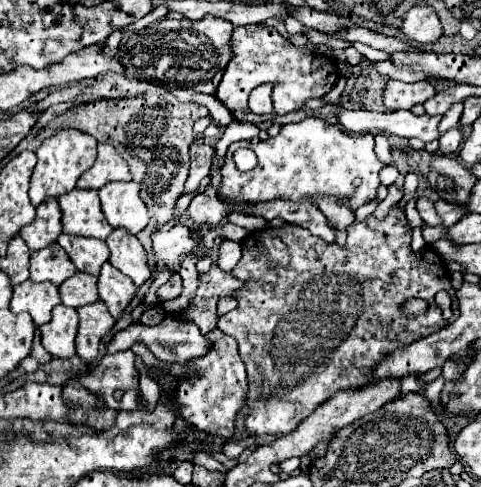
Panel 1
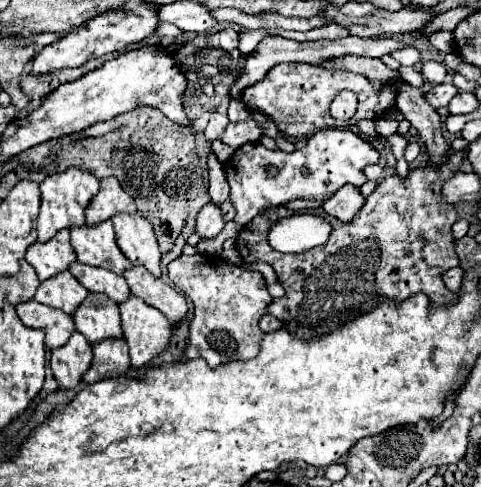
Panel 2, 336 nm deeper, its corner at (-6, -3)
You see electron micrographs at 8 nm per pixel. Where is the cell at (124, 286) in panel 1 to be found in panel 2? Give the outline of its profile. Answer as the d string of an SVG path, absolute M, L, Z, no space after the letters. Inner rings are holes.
M129 294L127 300L119 302L119 312L131 366L141 368L165 350L171 338L171 324L163 312L151 308L135 294Z

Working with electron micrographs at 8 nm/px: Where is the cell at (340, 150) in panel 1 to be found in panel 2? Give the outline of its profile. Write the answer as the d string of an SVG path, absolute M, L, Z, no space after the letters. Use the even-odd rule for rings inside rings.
M325 128L315 132L313 136L307 138L307 144L303 148L293 152L267 150L261 144L243 144L223 164L227 182L231 186L231 204L235 206L233 222L245 226L257 214L297 198L327 200L345 184L353 184L355 188L361 188L367 182L367 176L363 172L365 166L377 162L379 162L379 152L375 146L371 146L359 134L339 128ZM269 164L277 166L279 170L277 176L265 174L265 168ZM303 168L307 170L307 174L303 172Z

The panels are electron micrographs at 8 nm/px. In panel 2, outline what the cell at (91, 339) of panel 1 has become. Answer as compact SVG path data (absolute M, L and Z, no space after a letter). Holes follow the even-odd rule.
M105 338L93 344L93 362L83 374L83 382L91 384L103 378L117 378L127 372L129 364L129 350L123 338Z

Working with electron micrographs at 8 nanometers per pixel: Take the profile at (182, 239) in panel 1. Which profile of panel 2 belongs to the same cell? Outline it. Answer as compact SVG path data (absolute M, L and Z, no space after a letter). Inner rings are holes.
M207 204L201 208L201 212L197 214L197 226L195 232L201 238L213 238L221 232L221 228L225 226L223 218L221 218L221 208L215 204Z

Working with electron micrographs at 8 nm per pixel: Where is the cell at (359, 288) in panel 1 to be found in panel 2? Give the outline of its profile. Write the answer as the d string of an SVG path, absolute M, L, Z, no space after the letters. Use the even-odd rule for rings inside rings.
M455 152L451 166L441 166L441 170L433 166L417 168L411 170L405 182L401 182L397 174L383 178L351 222L327 216L333 226L327 244L303 254L289 256L271 248L267 238L271 230L271 210L253 218L237 236L237 250L245 268L255 262L267 262L285 288L285 296L275 298L267 306L267 312L279 318L293 338L313 340L345 326L387 300L403 302L423 292L431 300L431 308L455 304L459 296L443 284L443 274L459 266L455 238L451 234L455 206L443 202L441 188L447 178L459 172L461 162L463 152Z

